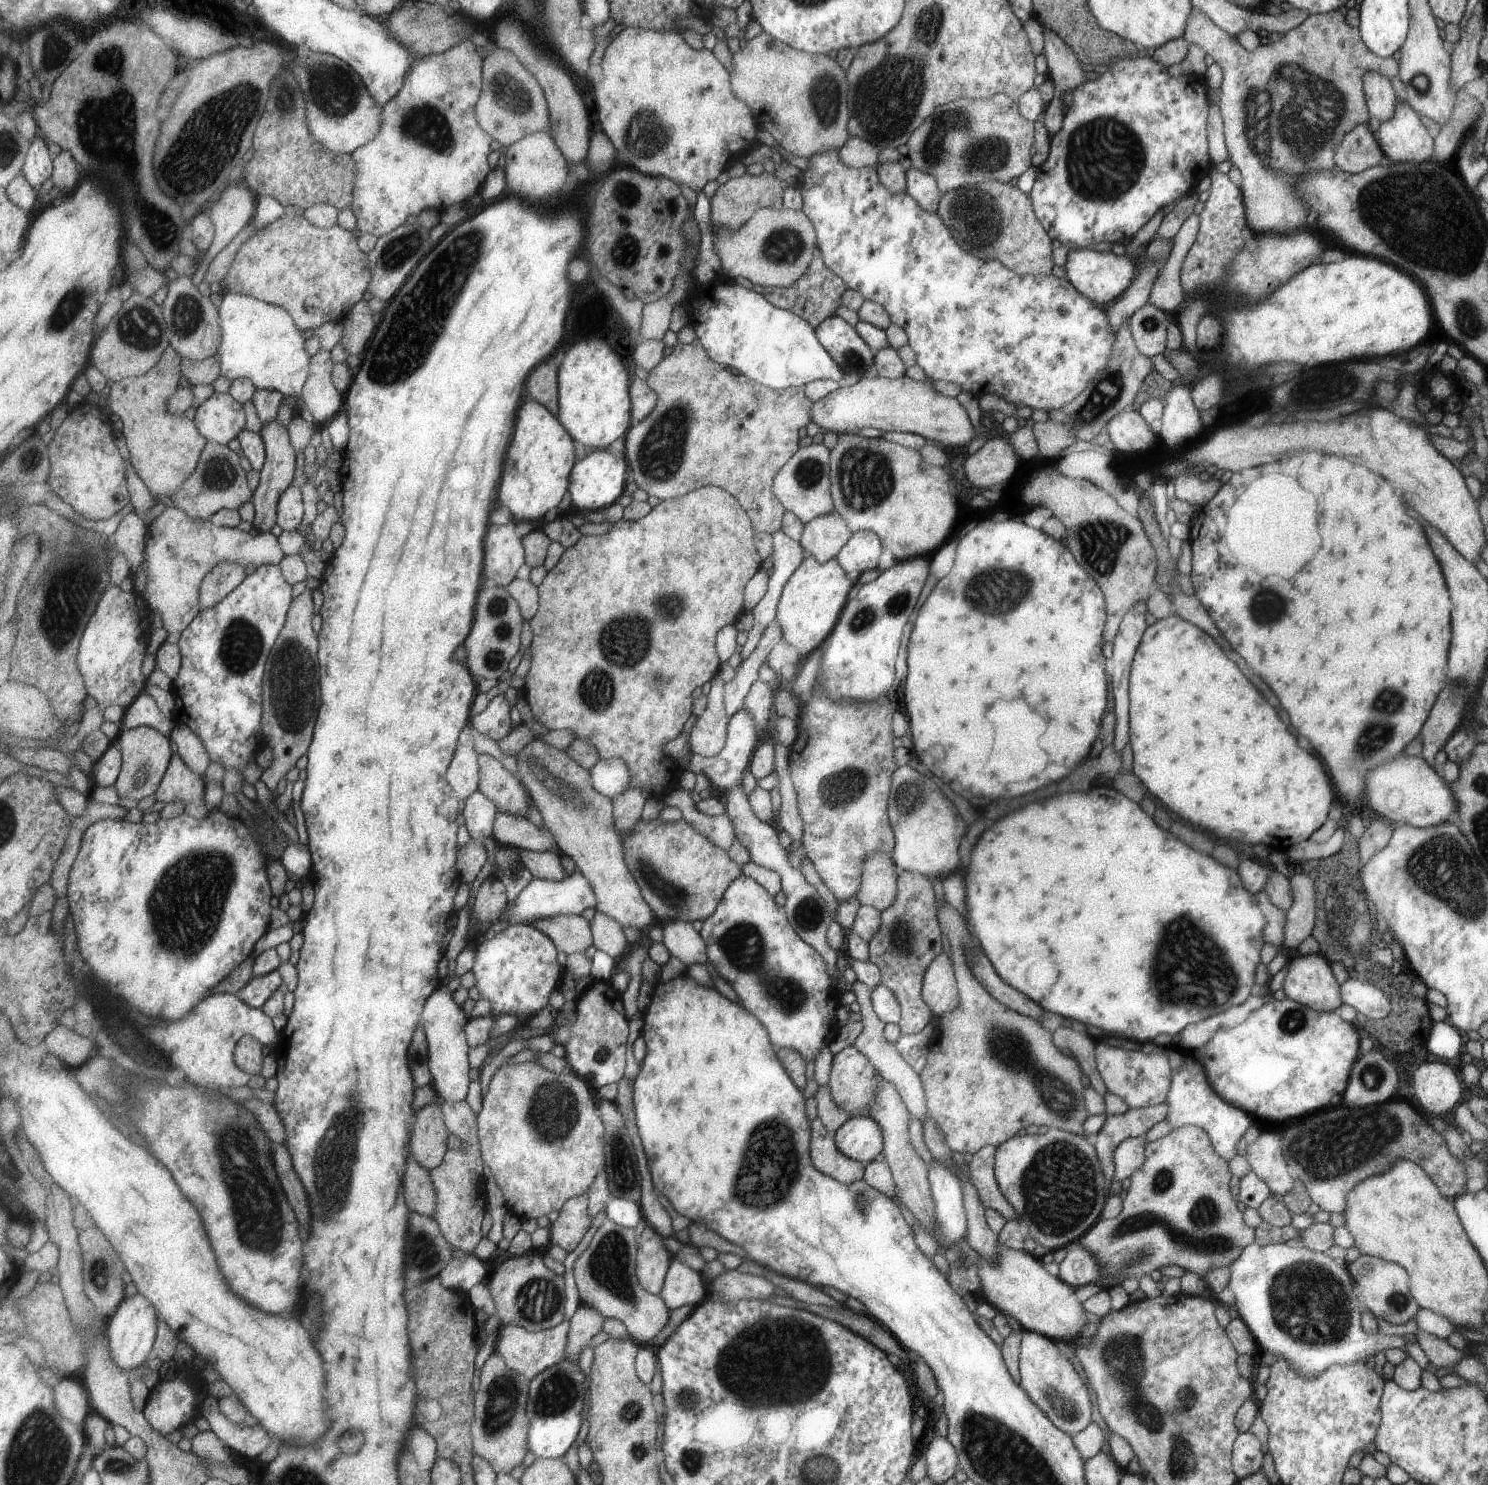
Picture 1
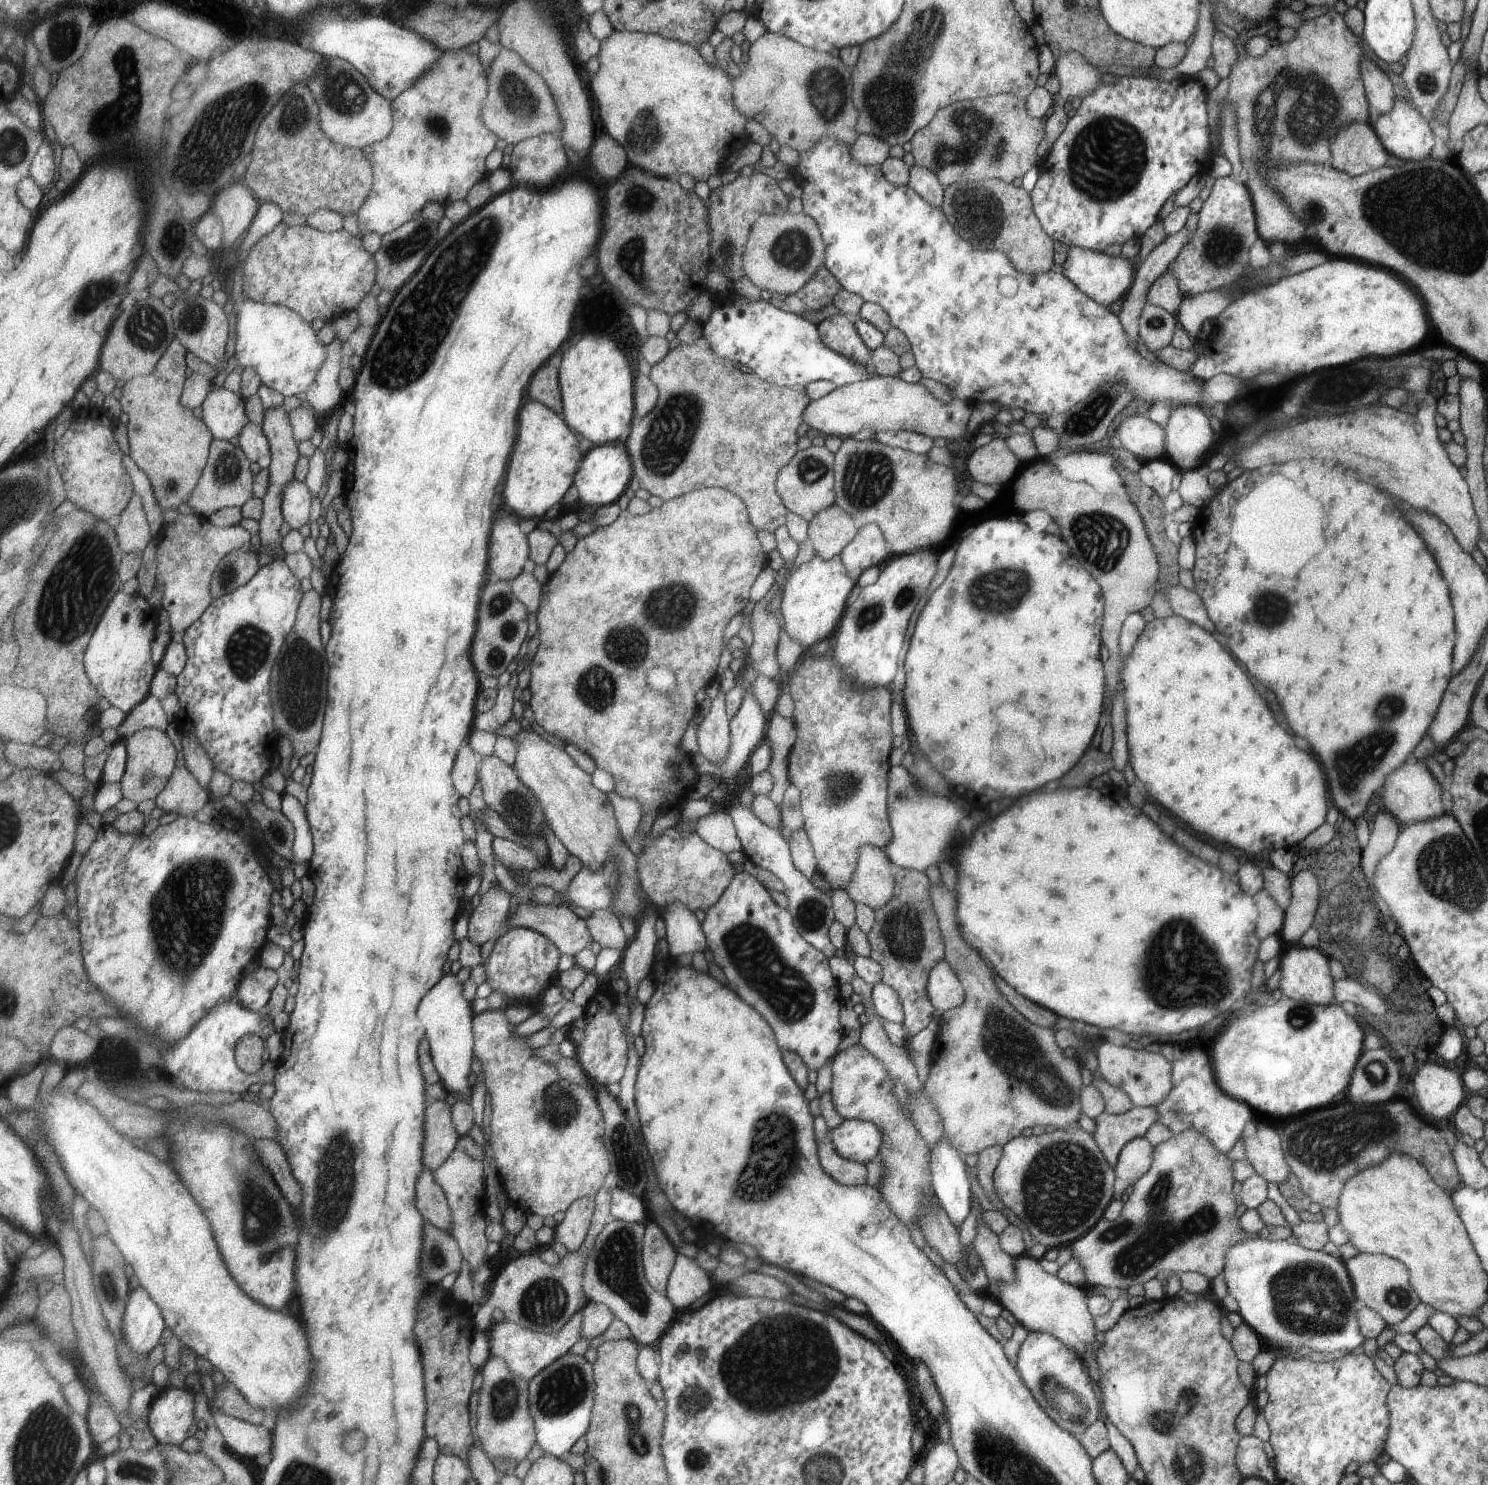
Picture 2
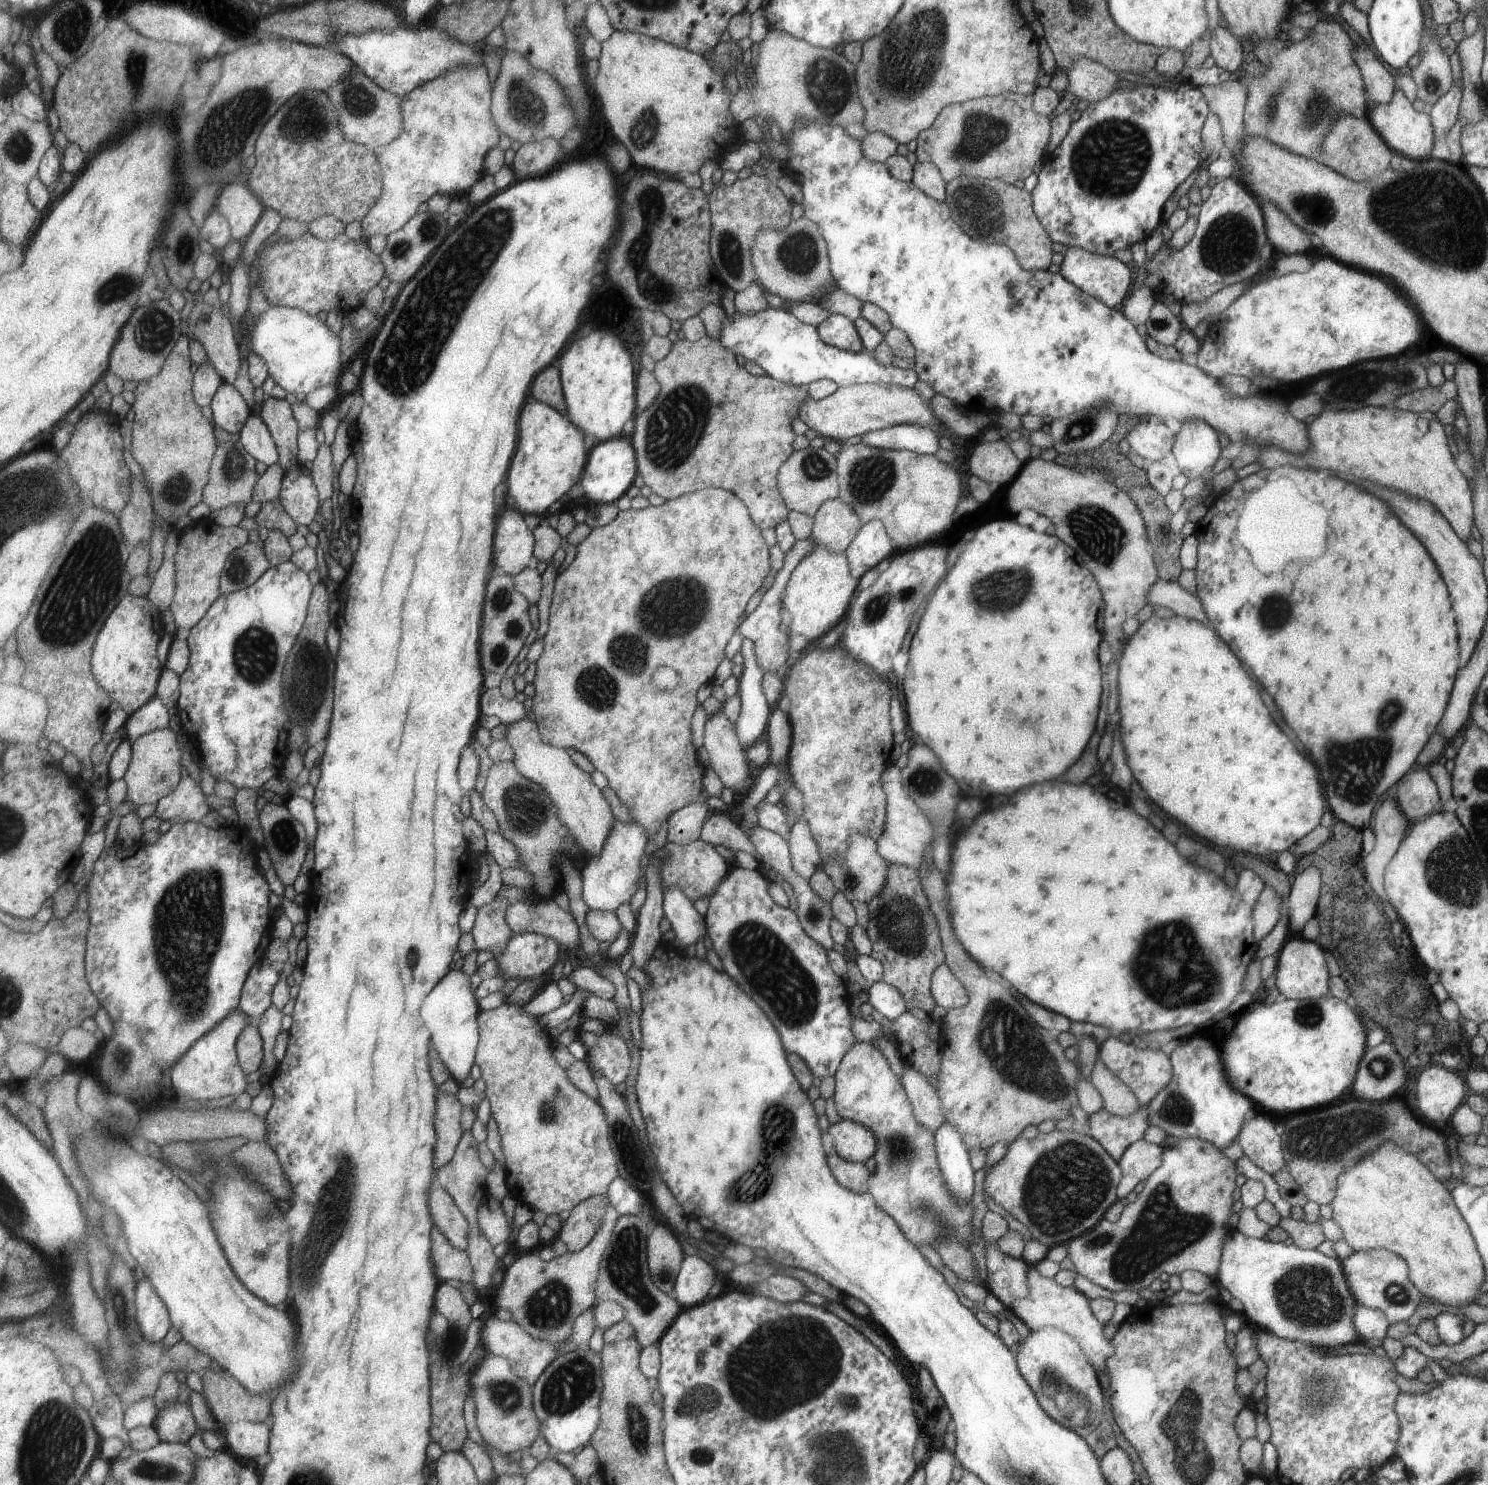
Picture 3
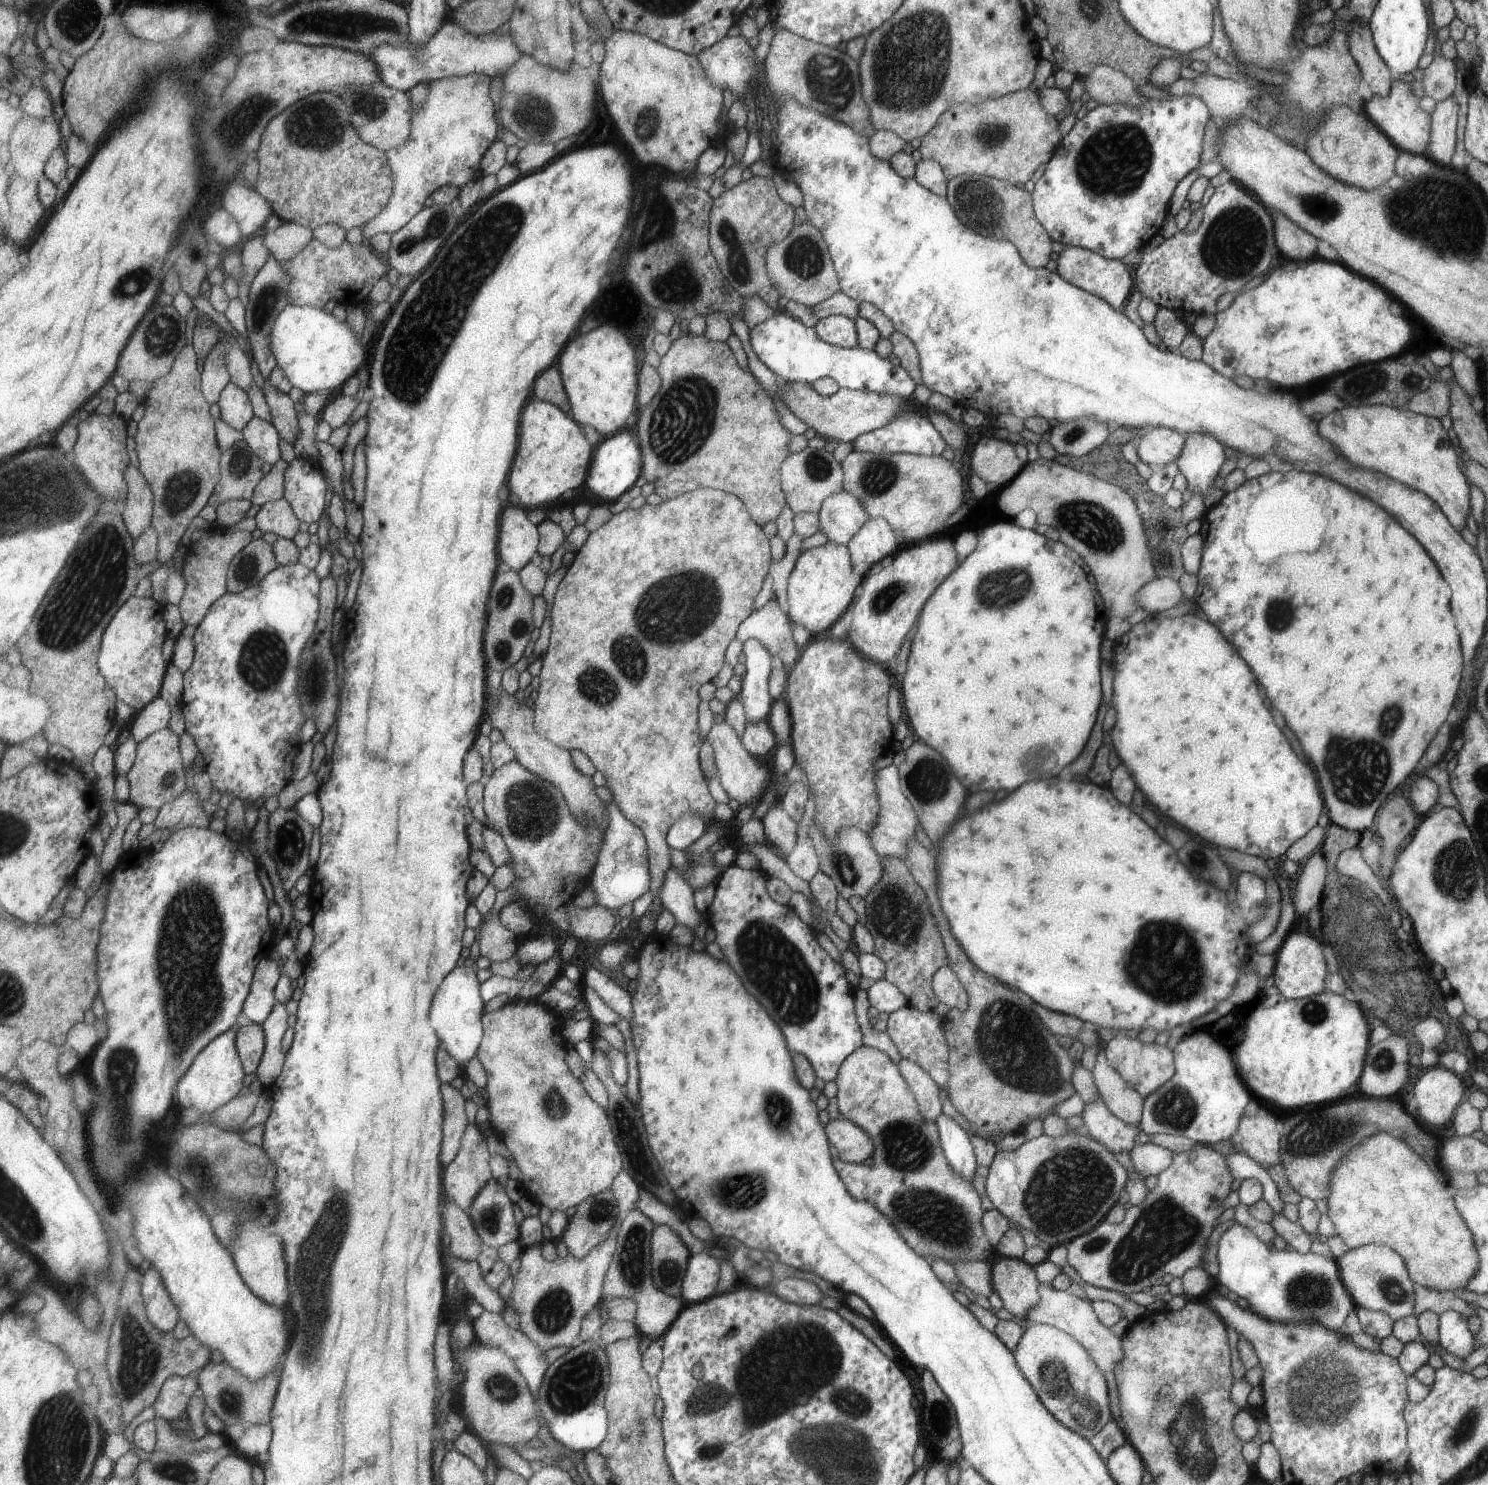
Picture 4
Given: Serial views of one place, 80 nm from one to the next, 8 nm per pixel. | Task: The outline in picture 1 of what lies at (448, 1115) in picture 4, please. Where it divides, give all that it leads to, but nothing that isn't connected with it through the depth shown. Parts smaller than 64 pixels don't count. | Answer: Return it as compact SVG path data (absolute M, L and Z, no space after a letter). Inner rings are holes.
M430 1103L419 1110L412 1128L413 1156L427 1170L443 1164L448 1152L448 1140L452 1132L446 1126L443 1105Z

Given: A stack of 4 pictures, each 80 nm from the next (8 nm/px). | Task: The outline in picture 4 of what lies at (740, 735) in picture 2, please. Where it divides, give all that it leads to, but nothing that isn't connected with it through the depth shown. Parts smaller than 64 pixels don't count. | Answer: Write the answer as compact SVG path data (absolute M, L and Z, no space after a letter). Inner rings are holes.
M758 638L743 642L745 674L741 680L739 697L748 714L747 724L759 724L767 720L771 705L769 673L771 658L769 648Z

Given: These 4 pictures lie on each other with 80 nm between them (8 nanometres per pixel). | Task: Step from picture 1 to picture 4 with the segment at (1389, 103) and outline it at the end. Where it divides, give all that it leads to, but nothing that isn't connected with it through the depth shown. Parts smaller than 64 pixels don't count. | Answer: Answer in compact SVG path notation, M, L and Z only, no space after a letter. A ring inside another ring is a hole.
M1353 20L1347 26L1348 47L1360 67L1360 76L1365 79L1373 95L1387 96L1389 92L1389 70L1383 64L1384 59L1379 58L1380 53L1375 52L1371 33L1367 22Z

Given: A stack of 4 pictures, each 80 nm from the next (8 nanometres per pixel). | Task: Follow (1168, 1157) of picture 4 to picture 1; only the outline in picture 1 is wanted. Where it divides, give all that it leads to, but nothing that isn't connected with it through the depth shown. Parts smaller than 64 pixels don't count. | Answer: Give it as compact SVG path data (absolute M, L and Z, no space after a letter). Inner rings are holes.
M1144 1136L1127 1137L1122 1140L1113 1151L1113 1174L1110 1184L1122 1182L1137 1171L1144 1161Z

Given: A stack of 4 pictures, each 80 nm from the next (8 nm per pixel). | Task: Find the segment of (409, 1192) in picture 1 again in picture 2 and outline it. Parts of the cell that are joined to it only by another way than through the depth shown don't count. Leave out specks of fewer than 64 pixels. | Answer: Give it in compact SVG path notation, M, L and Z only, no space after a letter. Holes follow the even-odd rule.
M425 1167L417 1186L417 1208L427 1221L440 1229L452 1232L453 1213L443 1187L436 1181L434 1171Z

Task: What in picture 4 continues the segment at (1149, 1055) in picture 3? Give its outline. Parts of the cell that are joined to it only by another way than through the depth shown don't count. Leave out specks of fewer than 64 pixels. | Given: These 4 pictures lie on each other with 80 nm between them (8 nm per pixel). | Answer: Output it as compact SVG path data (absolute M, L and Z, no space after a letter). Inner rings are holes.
M1123 1033L1103 1043L1103 1050L1109 1064L1117 1071L1117 1074L1133 1086L1135 1092L1143 1098L1167 1082L1175 1072L1172 1050L1167 1049L1165 1045L1142 1043L1139 1039L1131 1039L1129 1035Z

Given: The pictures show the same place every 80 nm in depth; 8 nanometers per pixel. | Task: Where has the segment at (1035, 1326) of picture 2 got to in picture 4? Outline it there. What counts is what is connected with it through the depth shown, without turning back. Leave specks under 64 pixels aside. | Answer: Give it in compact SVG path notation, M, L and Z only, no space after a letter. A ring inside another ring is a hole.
M1038 1282L1039 1300L1035 1307L1029 1309L1026 1314L1028 1324L1049 1325L1062 1331L1068 1335L1072 1335L1074 1339L1093 1359L1093 1362L1099 1367L1104 1377L1111 1384L1111 1407L1113 1418L1121 1428L1122 1418L1120 1417L1120 1402L1118 1399L1117 1386L1114 1380L1114 1373L1118 1366L1118 1362L1124 1357L1123 1347L1120 1338L1109 1331L1104 1323L1097 1318L1095 1311L1091 1307L1091 1302L1077 1298L1076 1296L1067 1294L1065 1291L1058 1291L1049 1283Z

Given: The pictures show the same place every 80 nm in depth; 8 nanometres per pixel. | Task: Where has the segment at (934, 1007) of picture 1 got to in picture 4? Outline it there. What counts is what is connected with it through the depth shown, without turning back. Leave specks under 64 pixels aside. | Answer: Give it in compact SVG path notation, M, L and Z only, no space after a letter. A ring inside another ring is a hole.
M950 966L937 969L932 978L932 989L936 997L951 1009L964 1011L968 1008L968 993Z

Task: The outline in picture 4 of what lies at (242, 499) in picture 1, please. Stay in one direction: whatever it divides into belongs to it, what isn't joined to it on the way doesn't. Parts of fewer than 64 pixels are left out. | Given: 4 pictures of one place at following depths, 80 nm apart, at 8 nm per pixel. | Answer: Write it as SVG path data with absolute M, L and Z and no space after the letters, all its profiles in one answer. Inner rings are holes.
M245 438L224 450L220 460L221 480L212 503L217 506L233 499L252 501L257 486L265 476L261 470L263 462Z

